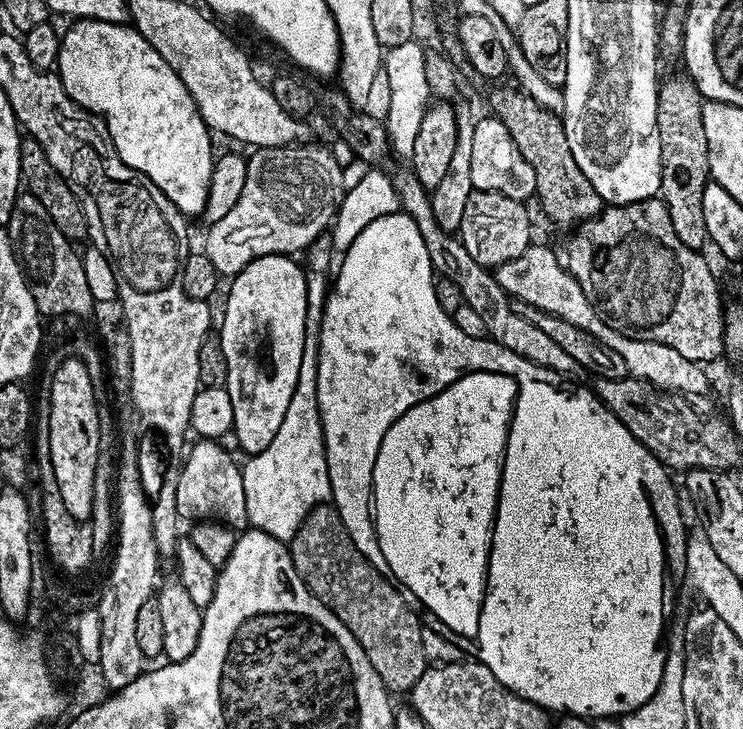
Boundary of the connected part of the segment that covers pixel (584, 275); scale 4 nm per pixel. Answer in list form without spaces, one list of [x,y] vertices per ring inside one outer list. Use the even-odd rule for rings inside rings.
[[[653,198],[644,201],[636,201],[633,204],[626,204],[620,207],[608,206],[596,217],[595,220],[586,220],[575,229],[576,232],[564,244],[562,251],[562,263],[568,269],[578,286],[590,299],[592,299],[599,311],[603,313],[609,324],[614,328],[619,328],[625,336],[633,336],[639,340],[649,340],[650,342],[662,342],[662,346],[670,346],[682,354],[682,358],[690,358],[698,365],[707,365],[707,360],[716,360],[721,355],[725,355],[724,347],[724,309],[720,304],[720,288],[716,285],[716,276],[712,273],[712,268],[700,257],[701,253],[697,249],[686,246],[678,234],[674,234],[674,222],[670,222],[670,214],[666,210],[663,199]]]

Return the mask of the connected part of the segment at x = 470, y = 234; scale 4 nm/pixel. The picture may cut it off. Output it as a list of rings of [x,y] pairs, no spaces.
[[[473,190],[470,202],[462,213],[462,226],[458,239],[464,243],[470,258],[483,268],[495,270],[500,265],[518,258],[533,243],[532,224],[528,221],[525,205],[514,198],[506,198],[497,192],[478,192]]]

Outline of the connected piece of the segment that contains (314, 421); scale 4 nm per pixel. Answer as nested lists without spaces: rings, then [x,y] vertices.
[[[327,235],[319,236],[306,250],[308,256],[306,282],[306,334],[302,346],[302,370],[298,370],[298,386],[286,409],[286,418],[278,426],[278,434],[270,441],[266,450],[249,455],[243,461],[242,486],[246,490],[246,514],[249,525],[255,531],[265,532],[279,540],[290,542],[300,528],[300,523],[319,504],[332,499],[330,474],[326,466],[324,435],[318,406],[318,350],[320,349],[320,327],[324,313],[324,301],[330,291],[330,276],[324,271],[333,267],[332,242]]]

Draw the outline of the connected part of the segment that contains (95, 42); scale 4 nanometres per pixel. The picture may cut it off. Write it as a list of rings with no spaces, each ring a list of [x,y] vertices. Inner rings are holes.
[[[77,19],[60,36],[60,53],[55,62],[62,86],[66,86],[66,94],[81,104],[85,112],[95,112],[103,120],[112,139],[117,154],[134,170],[141,172],[185,217],[199,217],[208,204],[208,187],[212,184],[212,152],[213,133],[204,125],[200,111],[196,109],[194,98],[190,98],[190,90],[166,66],[166,58],[142,38],[136,29],[127,23],[111,24],[101,20]]]

